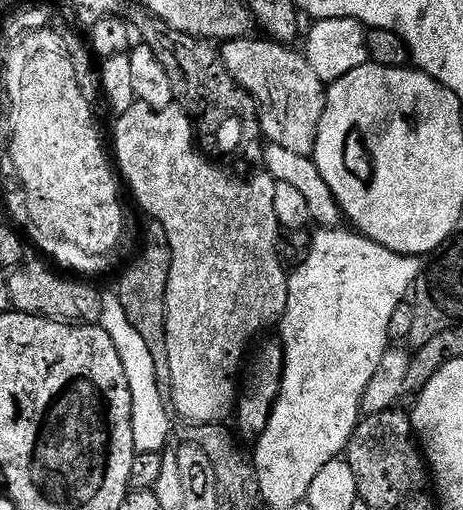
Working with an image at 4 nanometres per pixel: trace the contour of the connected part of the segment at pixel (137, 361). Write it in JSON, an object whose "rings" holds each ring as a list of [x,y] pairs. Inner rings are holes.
{"rings":[[[121,314],[107,316],[107,322],[99,322],[100,327],[107,330],[119,351],[123,368],[126,371],[127,382],[131,387],[132,400],[132,434],[134,435],[135,448],[137,452],[153,453],[161,452],[171,438],[173,425],[167,419],[163,402],[160,401],[159,386],[155,375],[155,362],[152,361],[150,347],[140,337],[139,332],[131,326],[131,322],[119,320]],[[165,445],[165,446],[164,446]]]}

